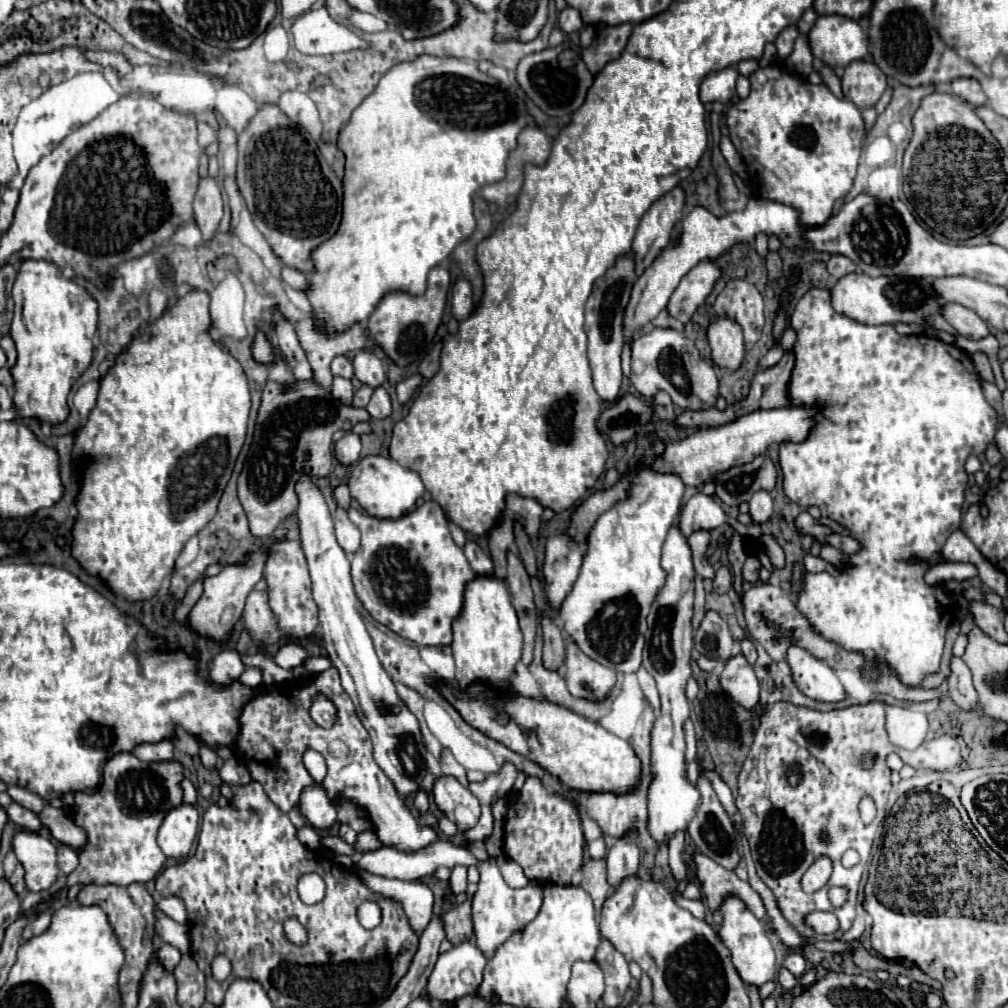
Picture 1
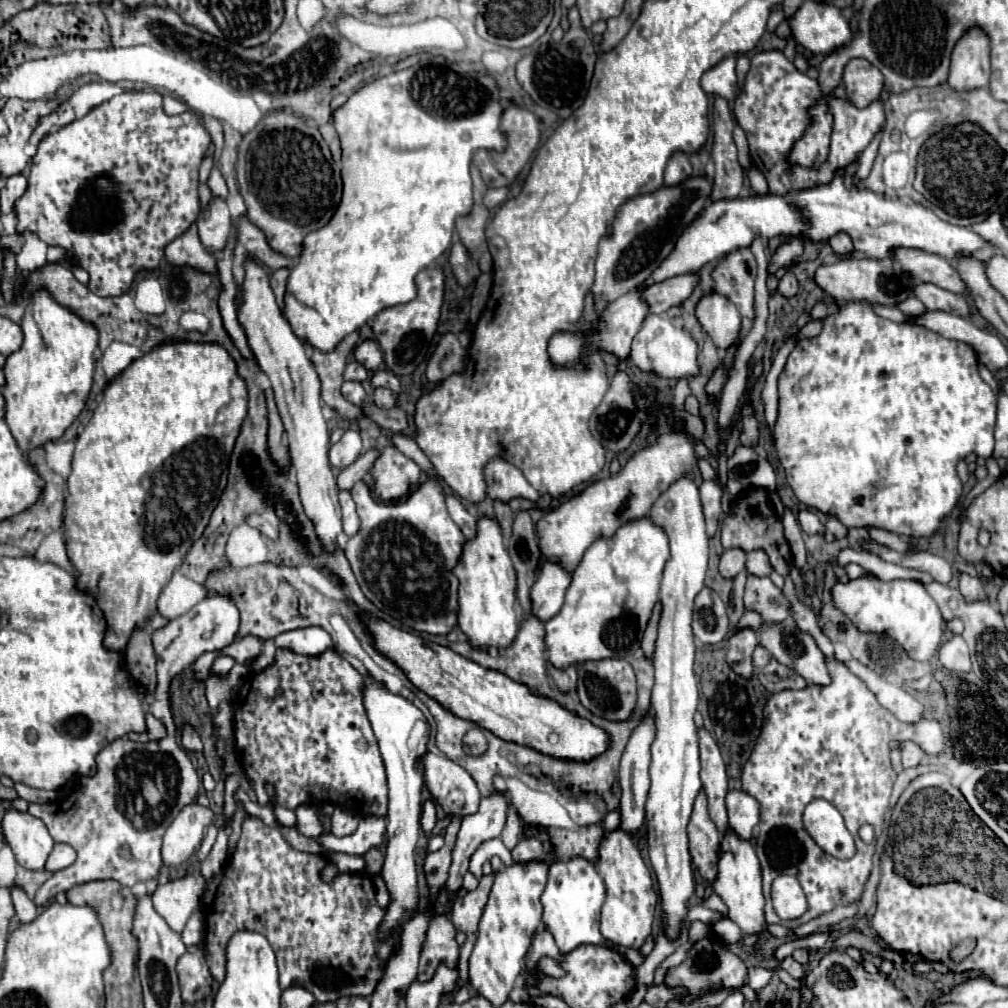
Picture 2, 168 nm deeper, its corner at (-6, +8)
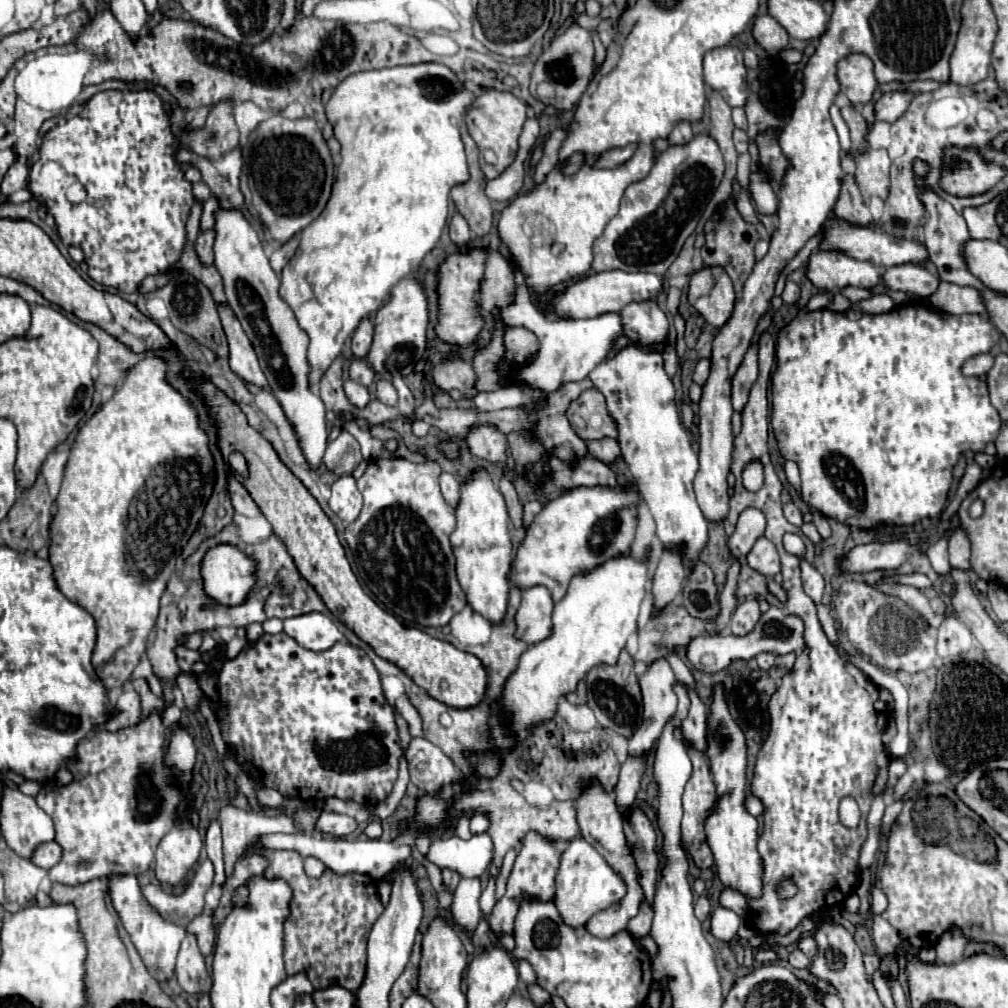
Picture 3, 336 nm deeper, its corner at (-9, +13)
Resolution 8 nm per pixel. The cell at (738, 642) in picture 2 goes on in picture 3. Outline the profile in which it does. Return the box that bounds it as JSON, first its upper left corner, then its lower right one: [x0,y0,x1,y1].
[730,600,760,636]

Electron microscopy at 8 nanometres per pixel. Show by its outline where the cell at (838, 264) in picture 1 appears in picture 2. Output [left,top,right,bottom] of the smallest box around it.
[829,233,853,253]

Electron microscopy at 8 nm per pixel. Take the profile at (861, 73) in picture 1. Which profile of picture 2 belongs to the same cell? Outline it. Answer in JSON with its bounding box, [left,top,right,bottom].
[843,59,883,107]

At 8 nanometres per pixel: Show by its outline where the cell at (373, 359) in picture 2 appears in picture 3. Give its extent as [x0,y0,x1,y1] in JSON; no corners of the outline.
[352,318,374,358]

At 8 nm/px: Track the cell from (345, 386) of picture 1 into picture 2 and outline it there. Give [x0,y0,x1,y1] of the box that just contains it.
[341,381,365,405]

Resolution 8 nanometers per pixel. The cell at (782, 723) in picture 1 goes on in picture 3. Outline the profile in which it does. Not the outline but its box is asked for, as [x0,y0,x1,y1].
[724,332,890,936]

